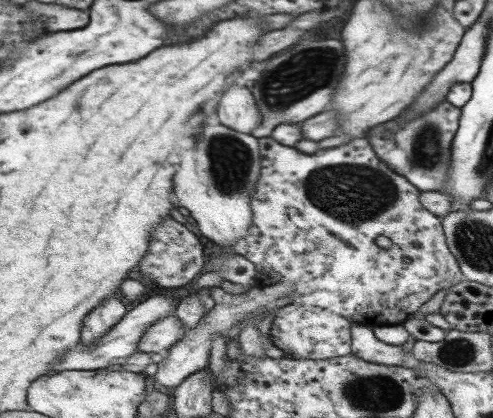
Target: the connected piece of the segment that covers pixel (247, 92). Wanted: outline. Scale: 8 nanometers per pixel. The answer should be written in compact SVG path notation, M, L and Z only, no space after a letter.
M232 86L232 90L224 94L224 102L220 102L220 118L232 129L254 134L262 124L262 112L254 92L248 86Z

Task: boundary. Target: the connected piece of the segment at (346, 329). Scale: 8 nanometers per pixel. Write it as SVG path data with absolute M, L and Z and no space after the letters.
M291 303L282 307L273 320L271 338L279 348L294 351L302 359L338 358L354 354L354 326L342 310Z

